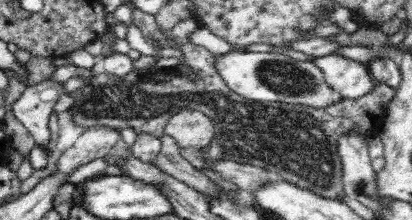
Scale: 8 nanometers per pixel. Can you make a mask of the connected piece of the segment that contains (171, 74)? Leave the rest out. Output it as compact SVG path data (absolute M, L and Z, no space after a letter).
M184 18L177 22L173 30L167 34L167 37L184 39L183 44L177 48L182 48L185 52L183 56L183 69L151 69L145 72L138 80L128 81L118 79L116 75L110 74L101 67L96 69L96 73L89 76L80 75L82 86L74 94L75 102L70 111L72 124L85 128L97 127L98 125L111 126L112 128L124 129L131 128L138 134L151 134L154 138L161 139L165 135L166 122L174 116L180 114L182 110L198 110L209 116L215 126L214 138L208 149L204 151L194 150L193 148L178 148L180 155L190 163L196 170L212 170L212 163L220 160L229 160L240 164L251 164L259 166L271 172L274 176L279 176L284 181L288 181L298 187L309 189L320 196L336 199L338 194L343 192L343 166L337 151L338 137L351 131L354 127L362 129L364 132L376 132L382 124L382 119L386 110L382 104L392 99L395 90L385 84L377 83L370 94L360 98L343 98L334 106L326 110L317 110L317 108L308 108L296 104L285 104L269 101L255 101L244 98L236 94L222 78L220 71L216 69L216 60L218 56L210 53L206 48L199 45L187 43L185 39L187 34L194 32L199 26L196 20Z

